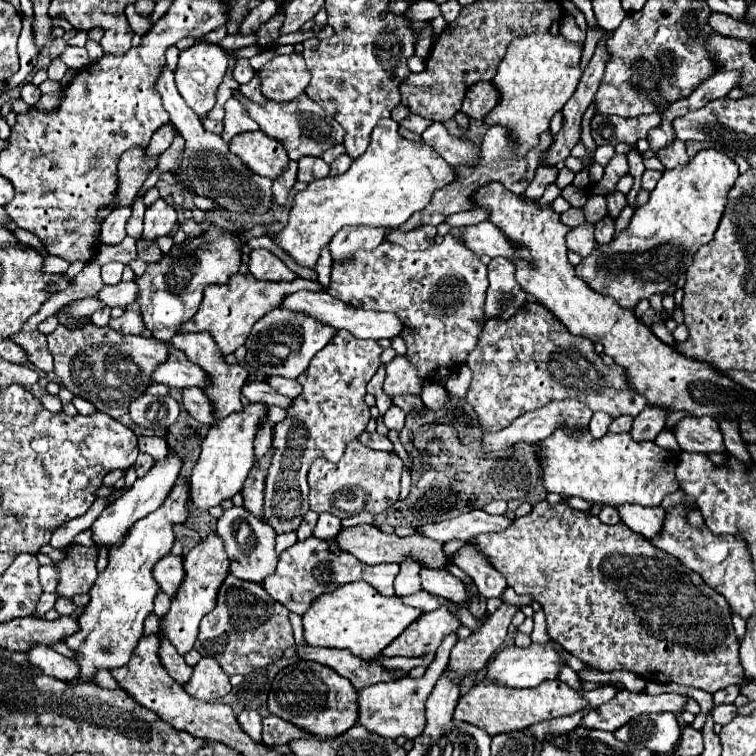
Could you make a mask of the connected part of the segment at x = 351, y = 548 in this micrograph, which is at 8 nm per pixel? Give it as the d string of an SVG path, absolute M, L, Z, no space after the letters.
M357 525L351 529L343 529L337 535L337 543L341 551L347 551L355 555L359 561L367 565L377 565L377 563L401 563L403 559L413 559L421 567L427 569L445 569L447 565L453 563L453 555L447 555L443 551L443 543L437 543L435 539L425 539L421 533L413 533L409 537L397 537L397 535L387 535L379 531L375 525Z

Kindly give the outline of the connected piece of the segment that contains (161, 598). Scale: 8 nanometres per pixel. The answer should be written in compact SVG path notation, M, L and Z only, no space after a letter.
M159 591L157 597L155 597L155 615L157 615L159 623L161 623L161 619L169 613L169 603L171 603L171 599L169 599L163 591Z

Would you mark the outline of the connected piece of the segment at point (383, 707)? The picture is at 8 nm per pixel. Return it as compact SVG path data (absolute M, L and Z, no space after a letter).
M457 633L447 635L441 641L441 647L437 649L437 655L433 659L433 663L427 667L425 675L419 679L411 679L411 677L403 677L399 681L389 681L389 683L377 683L371 687L365 687L359 695L357 695L357 703L359 703L359 725L367 727L373 733L379 733L381 737L387 739L397 739L397 737L407 737L407 739L415 739L417 735L421 735L423 727L425 727L425 701L429 697L429 693L433 691L441 671L447 667L449 661L449 653L453 649L453 645L457 643Z

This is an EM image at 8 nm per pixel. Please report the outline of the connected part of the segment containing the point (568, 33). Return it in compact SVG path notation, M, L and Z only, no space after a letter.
M565 15L565 17L559 21L559 25L561 25L563 37L567 37L569 41L575 41L575 43L583 43L583 41L585 41L585 31L581 31L581 29L577 27L577 23L575 23L575 19L573 19L571 15Z

